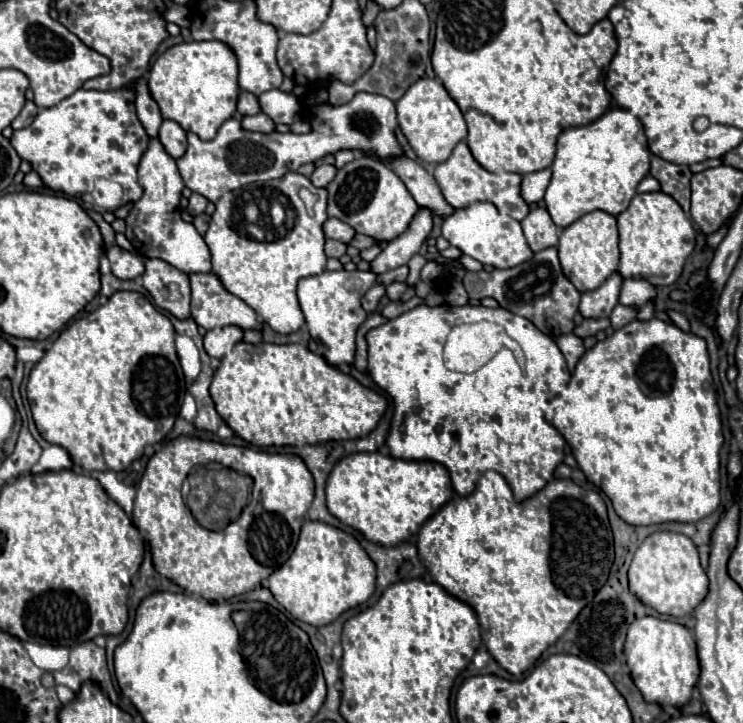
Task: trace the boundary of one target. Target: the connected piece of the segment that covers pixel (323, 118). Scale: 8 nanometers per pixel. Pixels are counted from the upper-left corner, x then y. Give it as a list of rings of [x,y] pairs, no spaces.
[[[315,88],[303,98],[303,102],[309,102],[305,104],[305,116],[313,126],[309,134],[251,132],[245,130],[237,118],[229,118],[227,122],[223,122],[217,136],[209,142],[203,142],[197,134],[189,132],[187,152],[181,158],[177,158],[177,166],[185,186],[191,192],[205,196],[209,202],[217,202],[229,190],[237,190],[257,180],[281,178],[287,172],[295,172],[301,164],[317,162],[325,154],[335,154],[343,148],[361,150],[381,160],[389,160],[397,154],[403,154],[401,146],[395,140],[397,112],[395,104],[389,98],[363,92],[357,94],[351,102],[331,108],[325,104],[327,90]]]

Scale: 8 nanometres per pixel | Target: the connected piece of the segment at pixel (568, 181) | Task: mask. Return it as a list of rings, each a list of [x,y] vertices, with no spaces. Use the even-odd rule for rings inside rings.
[[[611,108],[587,126],[567,128],[559,134],[553,160],[553,178],[545,192],[545,204],[559,228],[573,224],[587,212],[603,210],[621,214],[635,196],[637,184],[649,174],[651,152],[641,120],[623,108]]]

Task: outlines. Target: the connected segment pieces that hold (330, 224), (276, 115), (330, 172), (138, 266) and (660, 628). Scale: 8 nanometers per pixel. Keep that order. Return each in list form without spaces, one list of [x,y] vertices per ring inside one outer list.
[[[329,218],[323,224],[323,232],[325,232],[327,238],[333,238],[333,240],[339,240],[339,242],[345,242],[345,244],[349,244],[353,240],[353,236],[357,234],[349,224],[341,222],[339,218]]]
[[[277,88],[263,92],[259,96],[259,104],[263,106],[263,112],[277,124],[293,124],[301,112],[299,98]]]
[[[321,164],[321,166],[317,166],[315,168],[315,172],[311,174],[311,182],[315,184],[315,186],[327,186],[333,178],[335,178],[335,174],[337,174],[337,168],[333,166],[333,164]]]
[[[117,244],[107,248],[107,258],[111,262],[111,272],[121,280],[133,280],[143,274],[143,258],[139,254],[131,254]]]
[[[653,616],[637,618],[627,632],[625,656],[627,666],[631,668],[631,678],[647,702],[683,706],[691,700],[691,692],[699,678],[699,658],[695,636],[687,626]]]

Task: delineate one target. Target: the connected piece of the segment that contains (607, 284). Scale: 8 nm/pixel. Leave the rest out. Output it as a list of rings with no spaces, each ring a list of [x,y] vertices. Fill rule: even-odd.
[[[613,272],[599,288],[581,294],[579,312],[585,318],[607,318],[619,302],[621,284],[623,284],[623,276],[619,272]]]

